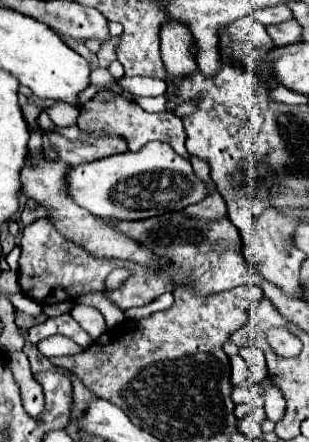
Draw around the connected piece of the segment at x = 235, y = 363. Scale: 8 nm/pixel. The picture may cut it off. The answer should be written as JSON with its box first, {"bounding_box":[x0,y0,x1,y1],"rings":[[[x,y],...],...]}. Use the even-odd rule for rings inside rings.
{"bounding_box":[231,355,247,385],"rings":[[[241,355],[231,357],[231,369],[233,369],[233,375],[231,375],[233,385],[239,385],[241,381],[247,379],[247,365],[245,365],[245,359]]]}

